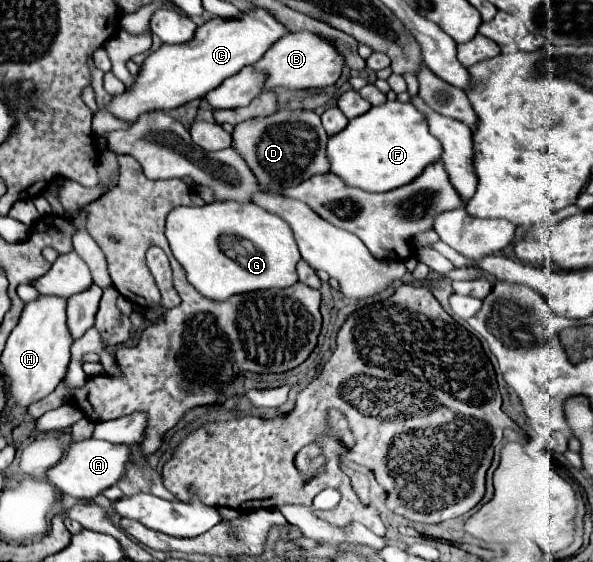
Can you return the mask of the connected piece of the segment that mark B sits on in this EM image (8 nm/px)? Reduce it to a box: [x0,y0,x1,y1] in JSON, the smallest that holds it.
[254,31,344,91]

